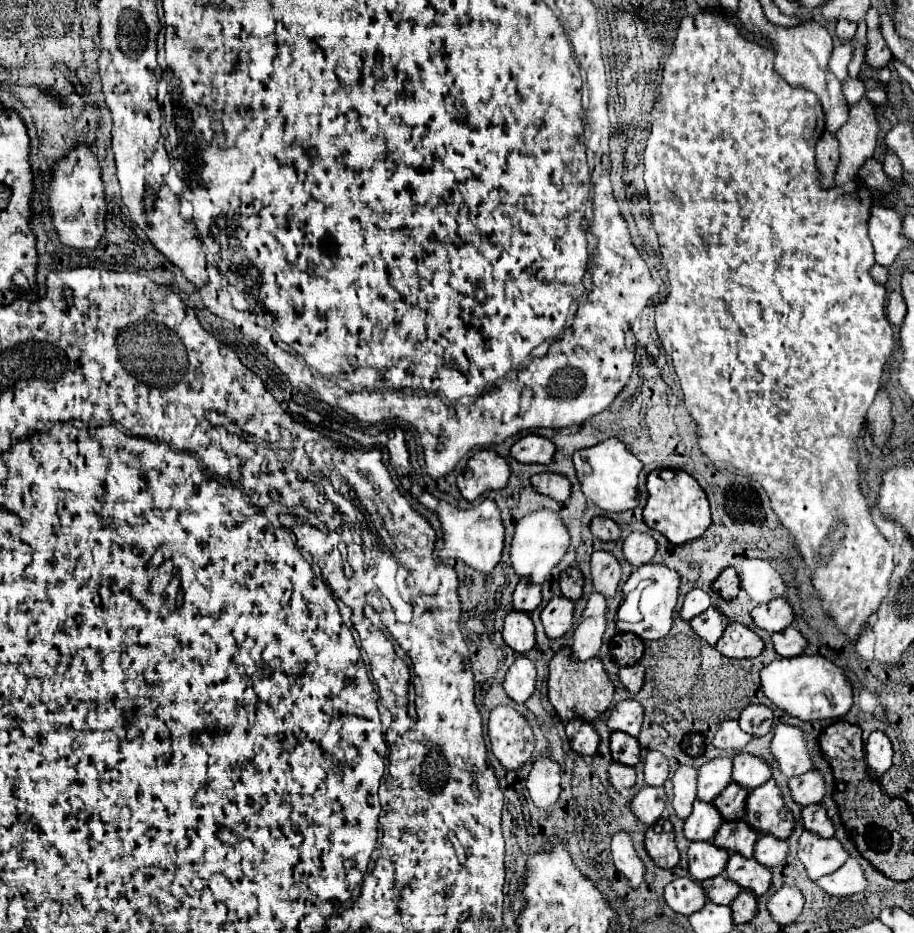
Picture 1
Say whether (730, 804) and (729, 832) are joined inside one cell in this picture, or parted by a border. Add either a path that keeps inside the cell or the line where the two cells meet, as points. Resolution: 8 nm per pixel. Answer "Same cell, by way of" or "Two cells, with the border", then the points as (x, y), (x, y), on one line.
Two cells, with the border (725, 820), (727, 822), (734, 822), (736, 819), (744, 818)

